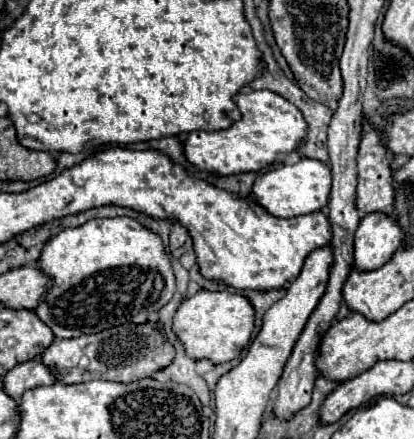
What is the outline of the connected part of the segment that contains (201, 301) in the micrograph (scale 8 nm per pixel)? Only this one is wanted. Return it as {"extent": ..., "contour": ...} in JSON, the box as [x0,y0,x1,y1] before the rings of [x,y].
{"extent":[173,290,255,364],"contour":[[[199,290],[195,296],[183,300],[175,318],[173,330],[179,340],[185,344],[185,350],[195,360],[211,360],[215,364],[229,362],[241,354],[241,350],[249,344],[255,328],[255,310],[251,302],[241,294],[231,292],[209,292]]]}

